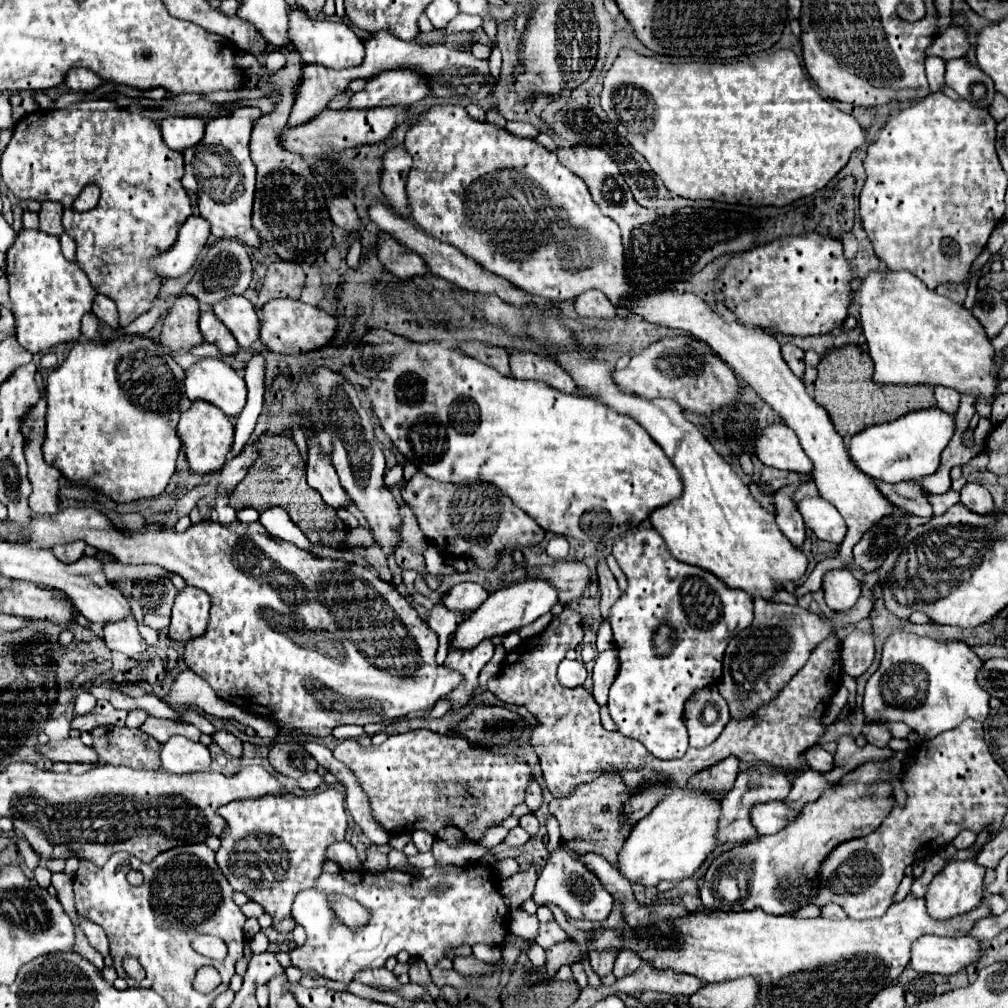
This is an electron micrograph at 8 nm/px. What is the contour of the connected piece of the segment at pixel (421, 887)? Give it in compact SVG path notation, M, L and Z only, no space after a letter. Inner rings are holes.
M468 865L456 875L436 875L428 879L412 877L410 873L392 869L382 873L322 873L316 881L316 887L310 887L310 891L300 891L292 903L292 917L295 921L300 921L308 935L304 947L300 949L302 965L298 965L298 949L290 953L292 965L304 973L314 971L328 979L350 983L354 973L362 969L384 967L388 957L394 957L400 951L408 951L410 957L422 959L428 965L428 971L438 987L450 985L456 991L476 987L494 989L498 987L502 967L494 967L494 971L482 977L464 977L456 971L444 971L438 967L438 961L446 957L446 951L450 947L474 947L478 943L500 947L504 943L510 925L510 911L504 905L502 895L496 893L498 887L492 873L494 871L482 865ZM330 895L348 895L356 899L370 911L372 919L356 931L344 927L328 903ZM316 911L320 911L320 915L314 915Z

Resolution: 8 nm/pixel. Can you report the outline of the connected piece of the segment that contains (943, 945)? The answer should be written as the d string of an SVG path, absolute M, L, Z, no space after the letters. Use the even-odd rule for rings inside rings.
M924 935L912 943L910 967L920 973L952 975L976 963L982 955L982 941L964 937Z

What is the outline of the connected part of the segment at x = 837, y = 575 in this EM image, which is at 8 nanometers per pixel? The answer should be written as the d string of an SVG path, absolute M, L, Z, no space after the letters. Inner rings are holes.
M848 569L828 571L822 581L826 605L834 611L848 611L860 597L860 581Z

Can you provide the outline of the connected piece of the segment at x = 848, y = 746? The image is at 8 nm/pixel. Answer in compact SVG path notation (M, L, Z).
M842 735L842 737L838 737L837 749L834 754L834 769L830 773L826 773L824 777L828 781L840 781L844 777L844 773L854 771L858 765L862 765L866 761L884 761L884 759L890 759L892 755L894 755L894 751L890 747L884 747L884 749L862 747L860 749L850 735Z

